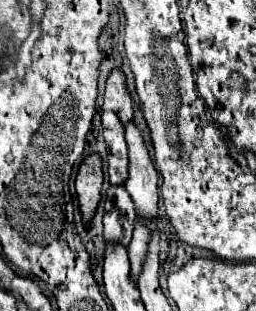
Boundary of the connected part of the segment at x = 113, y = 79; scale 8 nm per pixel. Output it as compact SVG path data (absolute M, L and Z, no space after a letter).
M112 69L110 77L106 81L102 109L110 109L110 111L118 113L122 123L132 119L132 97L126 87L126 75L122 73L122 69Z

